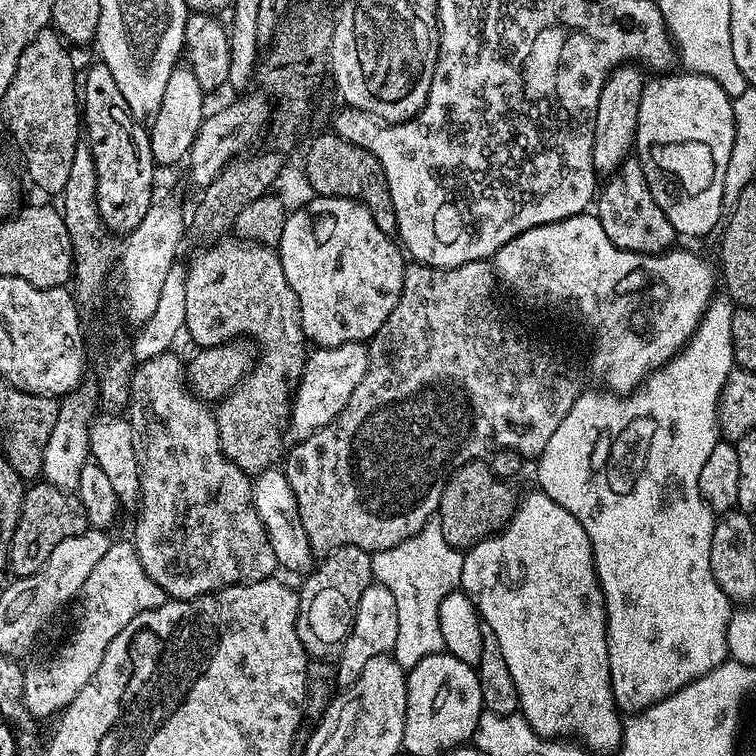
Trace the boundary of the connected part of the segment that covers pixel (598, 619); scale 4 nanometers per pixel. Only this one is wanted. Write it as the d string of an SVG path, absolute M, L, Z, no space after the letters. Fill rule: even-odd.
M533 490L525 496L523 493L522 499L516 505L516 513L508 519L507 524L493 536L479 540L473 548L464 552L460 588L476 604L476 611L480 613L481 621L486 625L487 631L488 628L492 631L492 636L496 639L495 647L500 656L506 658L510 678L514 678L514 686L518 690L520 712L526 718L526 722L530 722L533 730L545 738L575 738L592 754L615 753L620 741L624 739L624 720L612 693L612 679L608 665L608 612L604 609L604 591L600 588L600 579L596 577L596 559L592 553L592 543L586 530L582 530L582 522L578 522L578 518L574 518L570 510L558 506L558 502L554 502L545 492Z

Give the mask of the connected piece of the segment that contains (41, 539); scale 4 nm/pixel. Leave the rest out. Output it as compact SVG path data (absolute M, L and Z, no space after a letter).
M36 482L25 487L18 523L20 528L13 527L10 532L7 559L7 563L12 564L13 577L34 574L43 566L46 558L50 558L54 546L58 546L62 538L74 538L74 534L82 534L90 527L79 495L56 488L47 482Z

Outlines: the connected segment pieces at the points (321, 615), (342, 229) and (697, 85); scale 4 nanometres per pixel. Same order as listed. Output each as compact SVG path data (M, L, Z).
M343 544L341 548L333 548L321 560L324 561L321 564L319 561L314 570L303 577L304 585L299 585L298 592L301 597L312 597L301 603L296 629L309 657L332 662L339 657L342 646L354 626L354 614L358 610L360 595L374 582L372 553L358 546Z
M316 196L312 198L312 201L305 208L300 208L297 212L293 211L289 215L286 230L282 230L278 251L282 262L282 270L286 270L286 282L290 282L290 286L298 298L300 321L304 327L305 337L311 343L313 340L313 345L321 348L340 348L343 344L359 344L371 341L372 335L380 329L382 322L386 322L386 318L390 318L390 310L394 310L394 306L402 294L402 282L404 281L406 267L405 253L402 251L401 245L389 233L378 230L370 210L366 210L366 206L356 200L347 200L341 196Z
M685 71L684 76L672 76L673 74L660 74L655 78L656 80L649 79L645 83L644 89L642 90L642 106L638 106L638 130L636 131L636 146L634 149L635 155L638 157L642 170L646 174L646 182L650 186L650 194L654 194L654 202L658 202L658 206L662 206L662 214L666 214L666 218L670 218L670 226L674 226L674 230L681 236L704 236L707 232L717 231L718 225L722 220L722 198L723 198L723 183L725 181L725 173L727 163L730 162L731 148L734 146L735 140L735 124L734 124L734 110L732 109L733 97L726 94L726 90L722 90L722 86L718 86L718 82L714 82L714 78L709 76L699 76L697 72Z

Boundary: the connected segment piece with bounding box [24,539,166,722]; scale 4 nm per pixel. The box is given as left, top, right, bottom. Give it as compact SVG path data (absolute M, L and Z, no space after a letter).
M131 539L109 543L108 552L98 566L94 566L90 578L79 597L80 621L72 632L72 637L56 652L56 657L49 664L40 664L33 672L24 677L24 701L26 710L37 721L44 722L47 716L55 717L78 698L78 690L94 678L94 670L102 666L102 656L114 638L138 614L154 610L164 604L166 597L162 586L146 574L142 562L136 553L135 543Z

